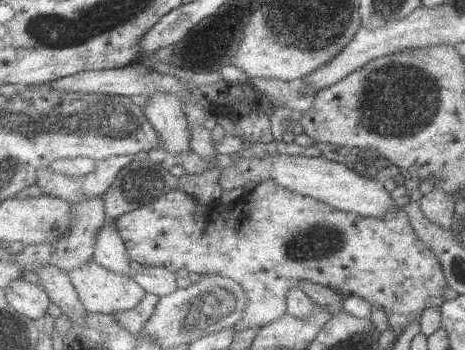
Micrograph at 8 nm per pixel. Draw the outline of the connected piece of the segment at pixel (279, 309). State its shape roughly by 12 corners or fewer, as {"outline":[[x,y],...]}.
{"outline":[[276,181],[195,219],[171,188],[118,218],[135,262],[238,281],[239,333],[314,281],[394,330],[447,301],[403,207]]}

